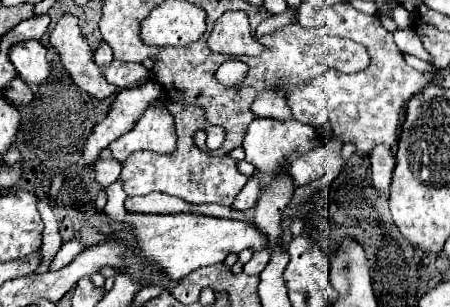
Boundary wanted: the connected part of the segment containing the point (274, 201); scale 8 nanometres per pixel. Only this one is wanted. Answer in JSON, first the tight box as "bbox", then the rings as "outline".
{"bbox":[255,168,293,246],"outline":[[[283,168],[283,176],[273,180],[267,188],[267,192],[263,192],[257,200],[255,206],[255,224],[259,230],[263,230],[263,234],[267,234],[269,244],[273,246],[277,242],[277,238],[281,236],[281,210],[289,204],[293,194],[293,184],[287,176],[287,168]]]}

